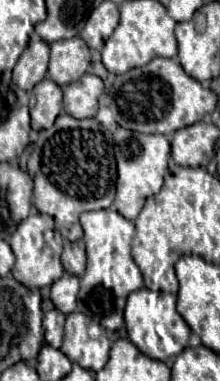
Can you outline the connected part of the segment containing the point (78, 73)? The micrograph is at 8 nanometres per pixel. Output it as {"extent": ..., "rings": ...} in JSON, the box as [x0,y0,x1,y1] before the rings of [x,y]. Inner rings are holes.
{"extent":[48,37,90,85],"rings":[[[80,37],[68,41],[56,41],[50,45],[50,65],[48,75],[58,85],[78,81],[90,65],[88,45]]]}

